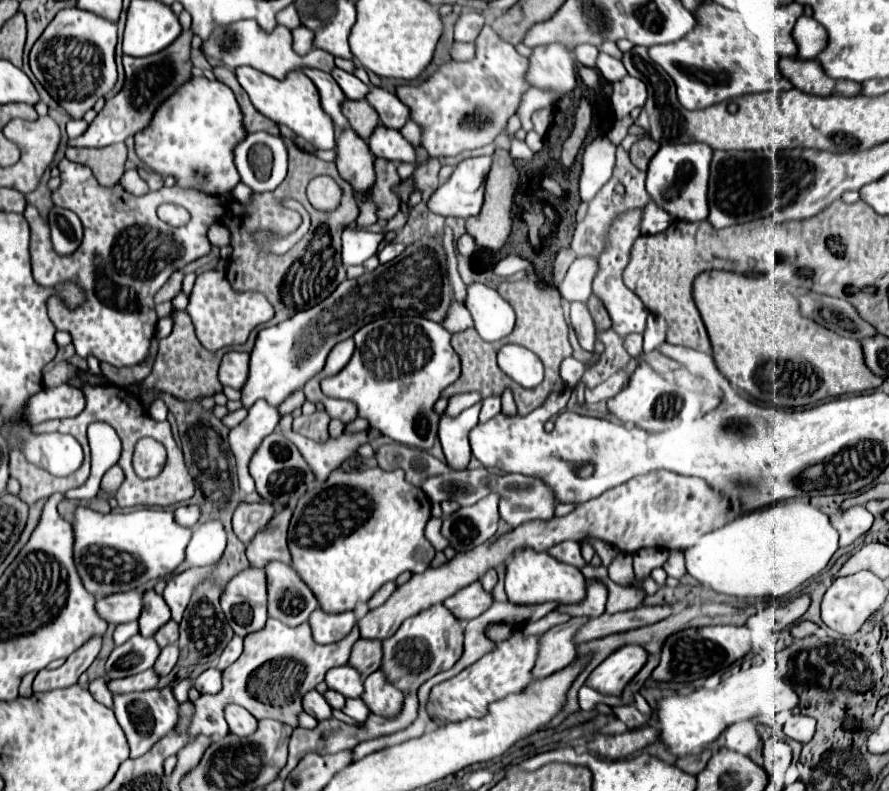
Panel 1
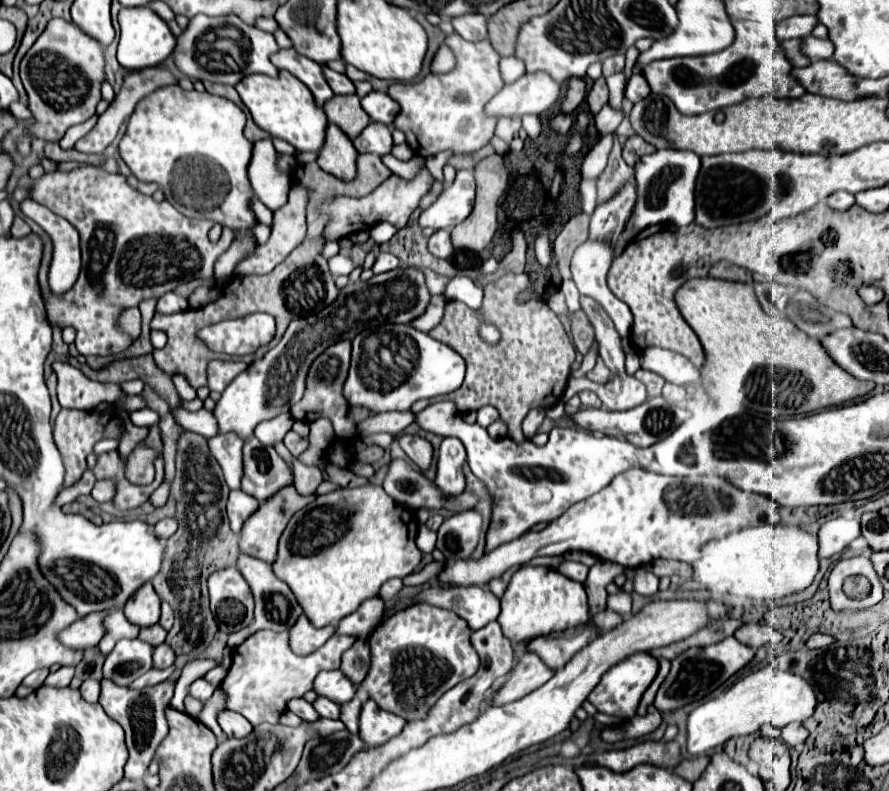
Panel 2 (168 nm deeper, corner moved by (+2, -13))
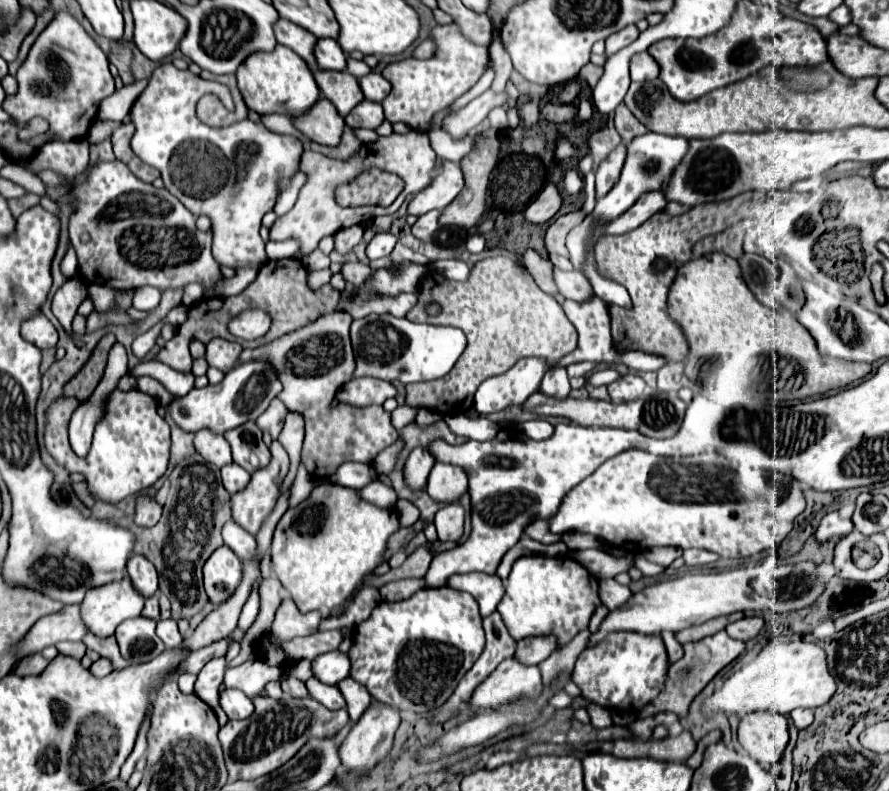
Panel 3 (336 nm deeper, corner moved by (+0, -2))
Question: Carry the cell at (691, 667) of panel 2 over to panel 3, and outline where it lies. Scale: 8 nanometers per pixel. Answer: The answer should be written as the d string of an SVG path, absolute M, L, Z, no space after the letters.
M726 630L718 632L718 634L712 634L708 638L702 638L698 642L690 642L690 644L684 644L684 656L674 662L670 668L668 668L668 676L666 676L666 684L664 684L664 690L660 692L660 696L656 698L654 704L648 704L646 708L640 710L640 718L646 718L646 716L652 716L652 714L658 714L658 712L674 712L678 714L680 718L684 718L688 714L688 708L690 708L690 702L694 700L694 696L724 668L728 666L734 658L738 658L742 652L744 652L746 644L736 640L736 638L730 638L726 634Z

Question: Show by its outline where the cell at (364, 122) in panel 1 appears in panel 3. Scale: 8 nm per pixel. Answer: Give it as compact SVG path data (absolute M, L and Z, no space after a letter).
M318 70L314 74L314 78L318 82L322 96L328 98L336 106L336 110L342 118L346 118L354 110L354 106L358 106L364 100L358 80L348 72Z

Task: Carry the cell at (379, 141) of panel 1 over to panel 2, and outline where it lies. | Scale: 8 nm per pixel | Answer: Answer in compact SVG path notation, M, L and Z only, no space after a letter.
M370 121L370 125L352 141L358 153L376 153L376 155L386 155L392 149L392 135L390 127L384 123Z

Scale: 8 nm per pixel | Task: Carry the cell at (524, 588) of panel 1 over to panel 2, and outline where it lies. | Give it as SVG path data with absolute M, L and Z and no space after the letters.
M530 565L520 567L512 575L508 589L502 595L502 611L498 617L502 633L514 645L530 641L538 635L578 627L588 621L590 621L590 611L582 583L568 579L550 567L530 567Z

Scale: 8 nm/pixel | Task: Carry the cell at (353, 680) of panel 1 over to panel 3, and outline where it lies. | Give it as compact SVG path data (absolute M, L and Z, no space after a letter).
M340 650L320 654L312 662L312 672L324 684L338 684L350 676L350 658L348 654L342 654Z

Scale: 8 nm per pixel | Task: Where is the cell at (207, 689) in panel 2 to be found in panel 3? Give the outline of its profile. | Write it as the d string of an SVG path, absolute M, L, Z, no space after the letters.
M214 658L210 660L198 674L198 680L194 684L194 692L200 700L204 700L210 708L218 708L218 688L224 680L226 660Z

